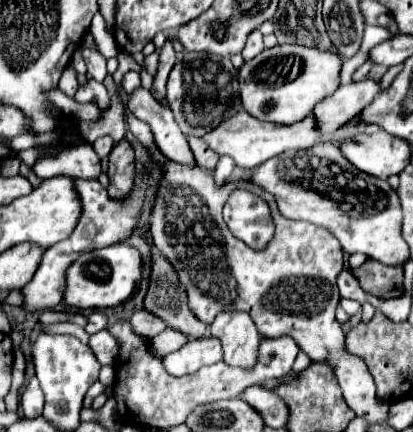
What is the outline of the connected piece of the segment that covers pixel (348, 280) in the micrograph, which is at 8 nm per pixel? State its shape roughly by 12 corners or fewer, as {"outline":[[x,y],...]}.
{"outline":[[350,270],[338,276],[342,298],[360,304],[370,302],[370,294],[360,288]]}

